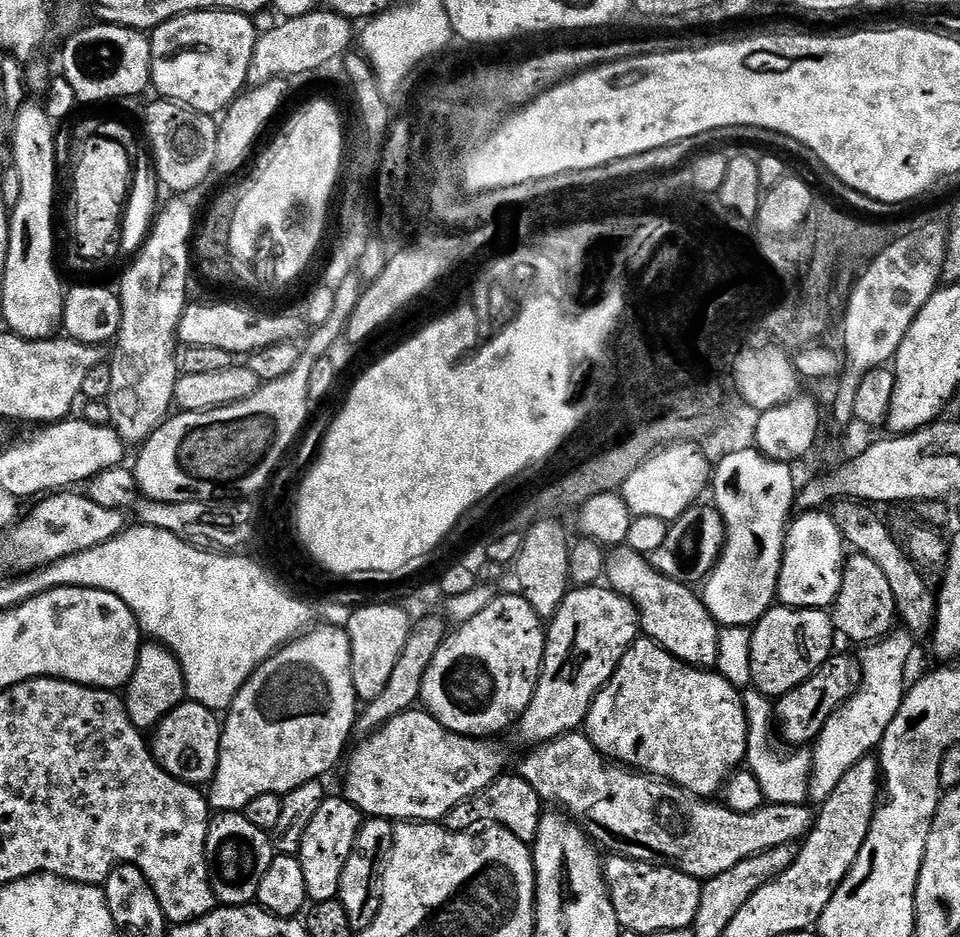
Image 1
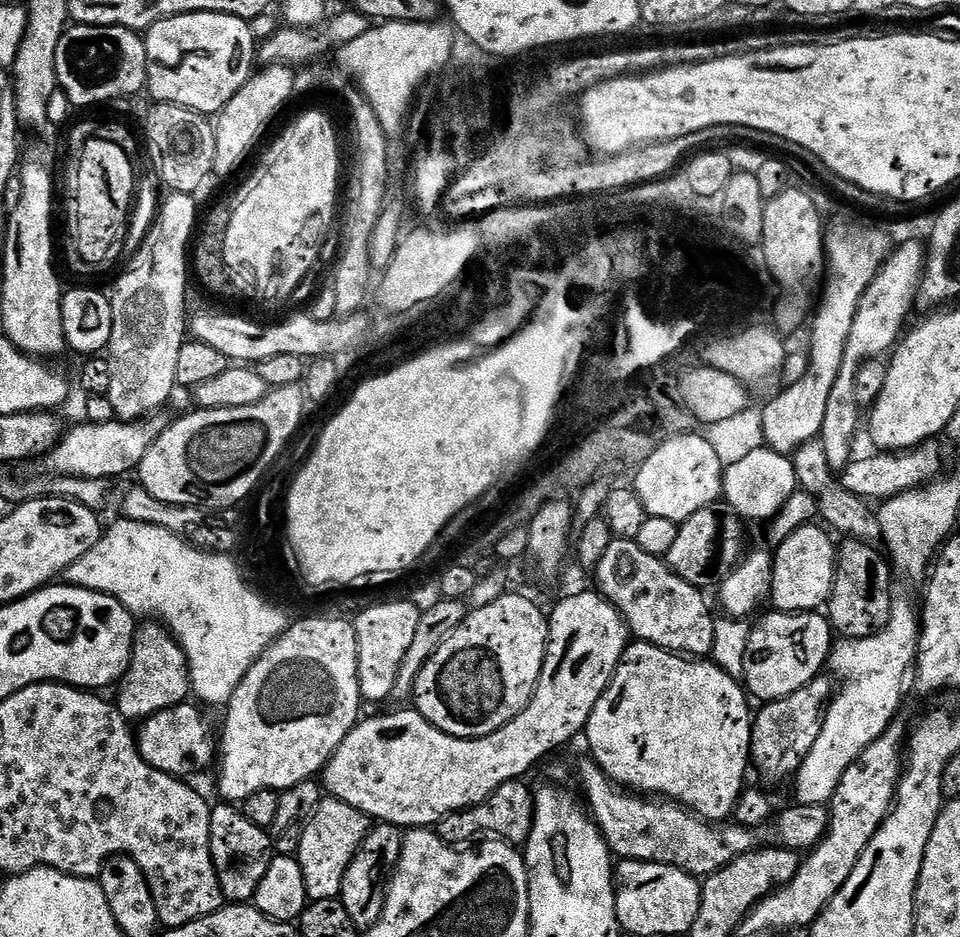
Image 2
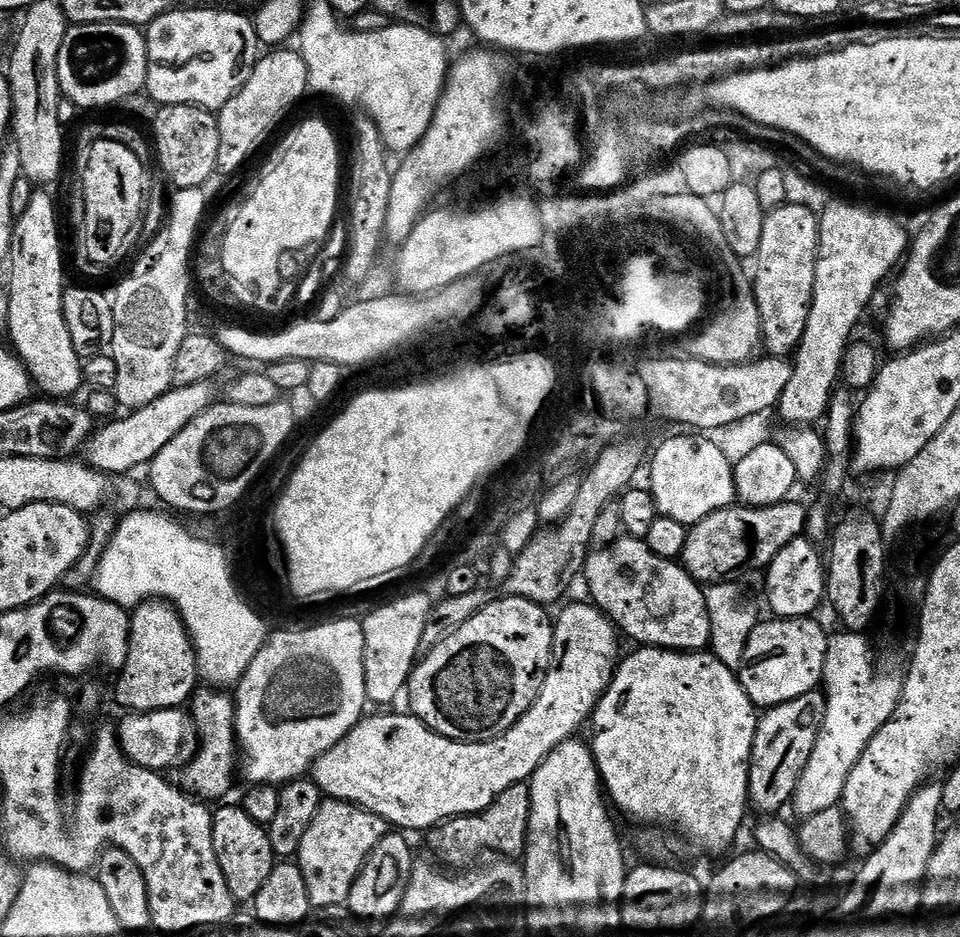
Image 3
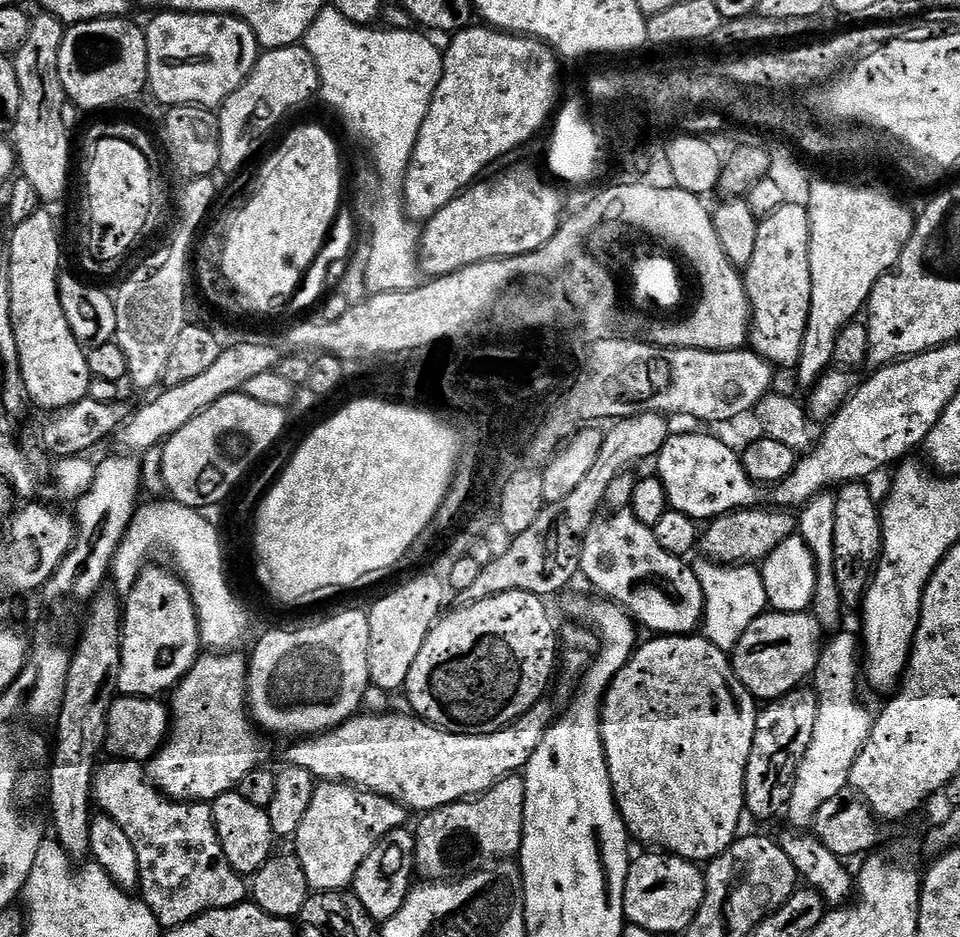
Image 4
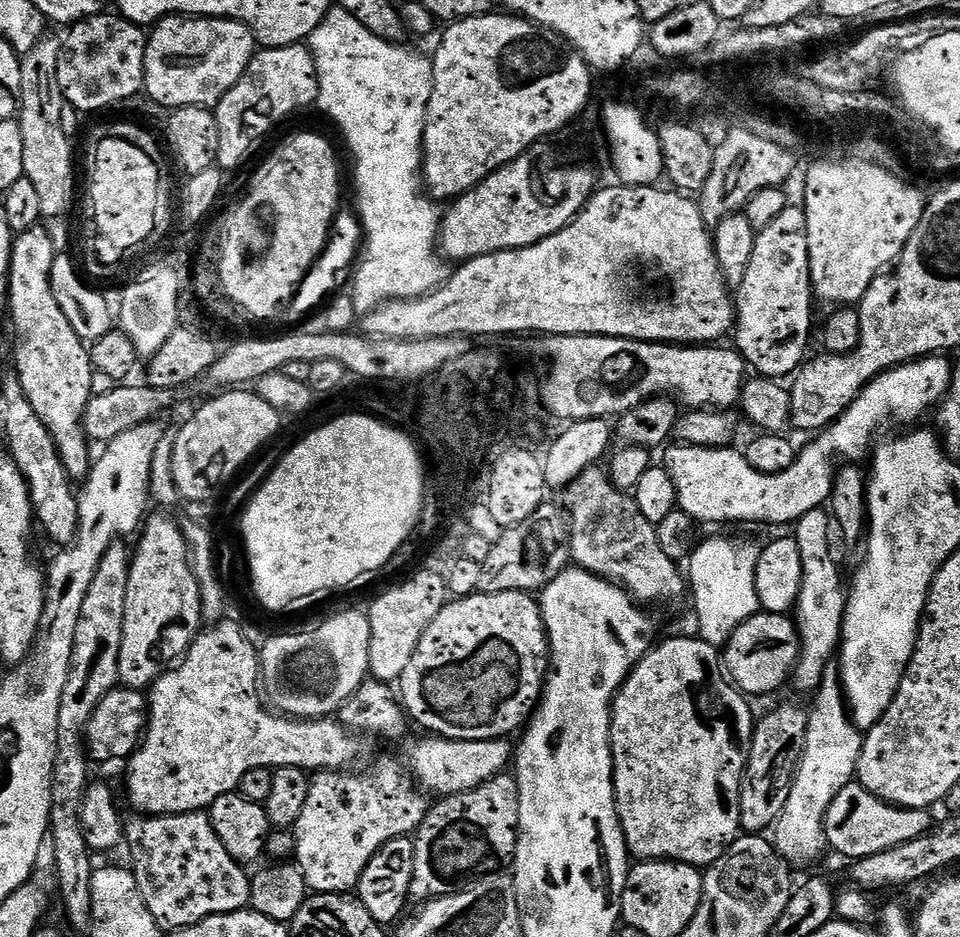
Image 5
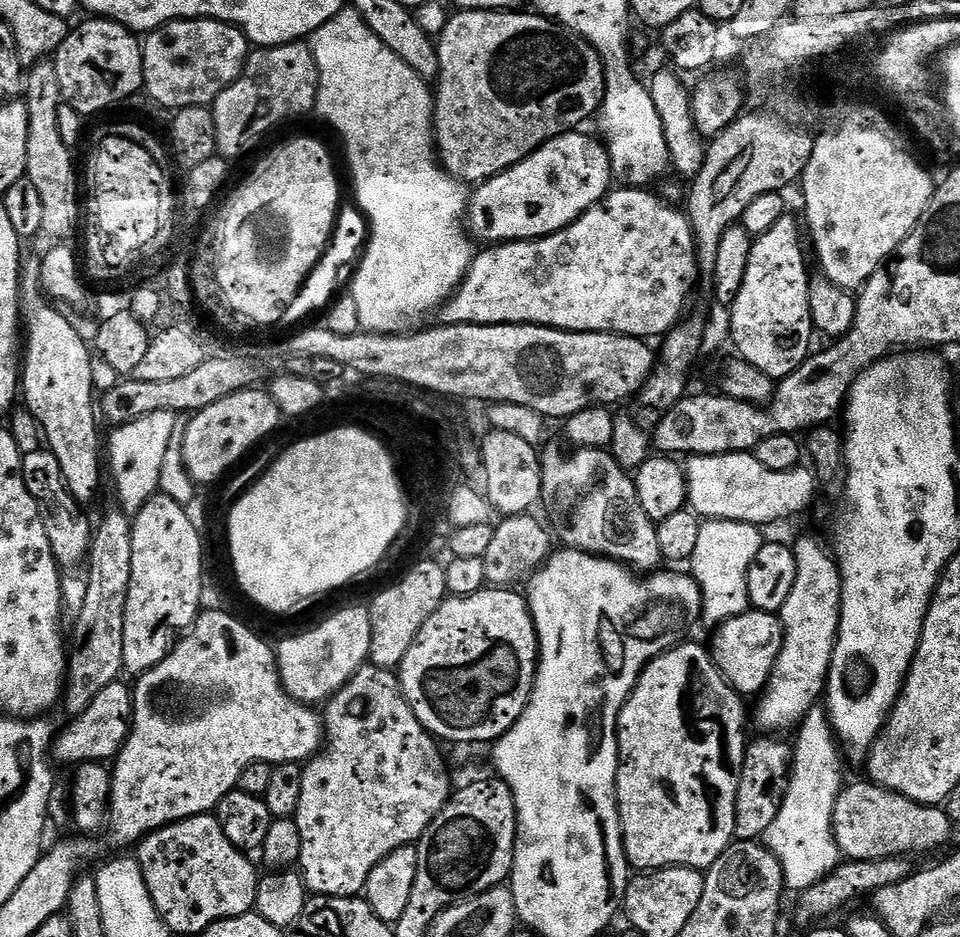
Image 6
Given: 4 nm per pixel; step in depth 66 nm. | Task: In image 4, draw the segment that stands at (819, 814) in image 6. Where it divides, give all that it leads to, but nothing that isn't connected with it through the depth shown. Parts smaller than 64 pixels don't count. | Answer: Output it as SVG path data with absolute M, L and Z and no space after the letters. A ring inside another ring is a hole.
M840 632L837 636L829 638L821 647L820 661L816 663L814 673L814 691L818 702L818 718L814 718L814 738L810 738L810 746L802 758L802 762L796 771L796 777L792 783L792 793L788 799L786 817L793 829L804 830L811 825L812 820L822 810L826 802L830 802L832 796L839 796L849 787L848 779L852 773L854 762L858 754L864 749L864 743L868 741L868 735L872 733L874 723L873 713L868 713L866 705L860 701L856 693L856 676L858 680L858 640L848 632Z

